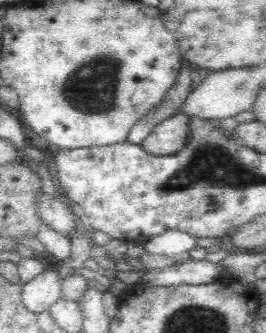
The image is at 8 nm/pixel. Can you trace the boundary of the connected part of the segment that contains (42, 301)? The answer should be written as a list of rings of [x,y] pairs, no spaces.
[[[47,256],[46,268],[38,276],[22,285],[22,301],[25,309],[39,314],[61,298],[62,284],[57,273],[58,262]]]

